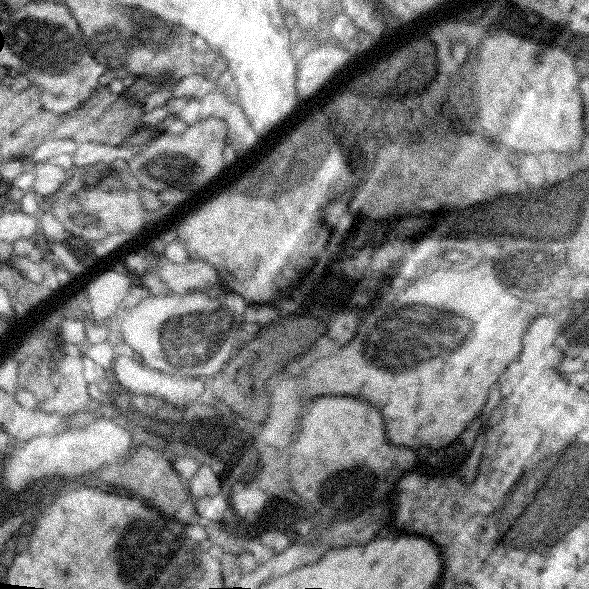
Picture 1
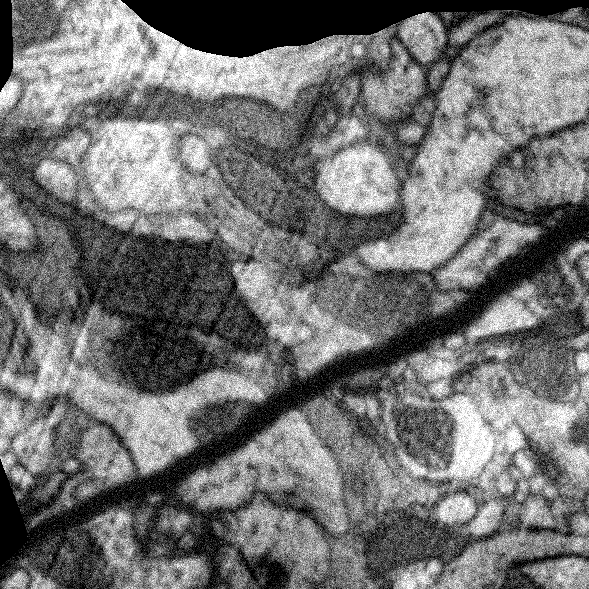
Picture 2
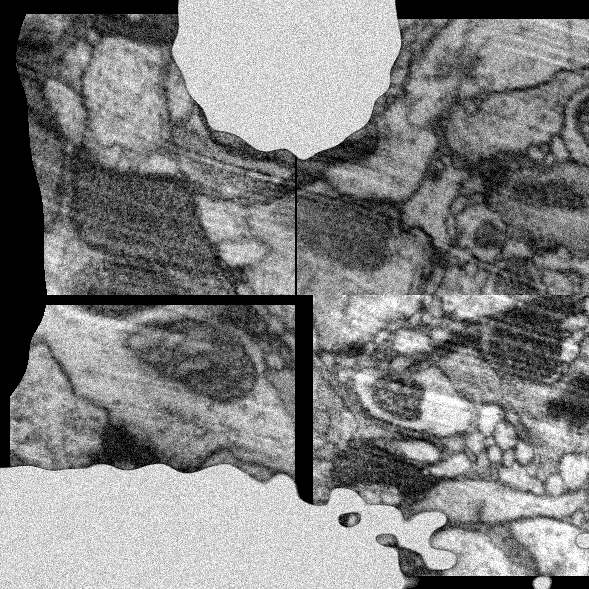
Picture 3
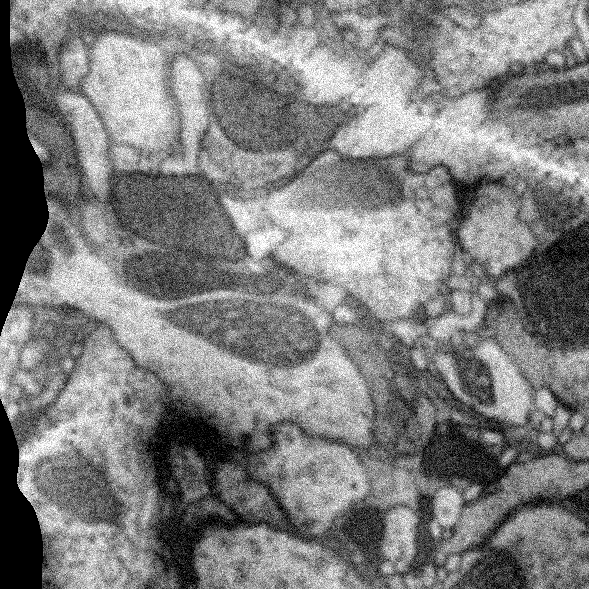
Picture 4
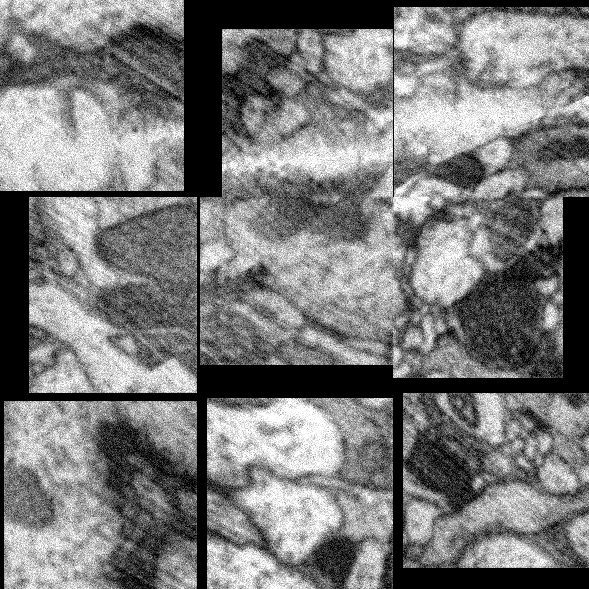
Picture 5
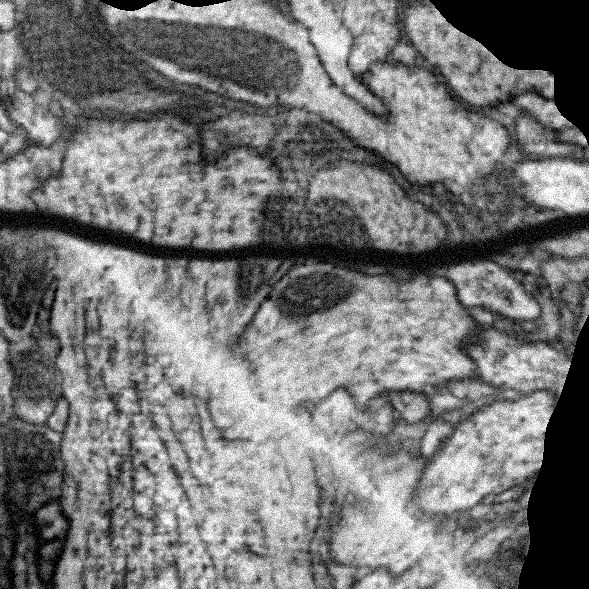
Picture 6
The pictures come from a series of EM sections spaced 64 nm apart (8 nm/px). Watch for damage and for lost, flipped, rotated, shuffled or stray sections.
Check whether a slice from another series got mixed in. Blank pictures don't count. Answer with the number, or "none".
6

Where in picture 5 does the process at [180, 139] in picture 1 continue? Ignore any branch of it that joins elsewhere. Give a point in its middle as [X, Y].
[502, 187]

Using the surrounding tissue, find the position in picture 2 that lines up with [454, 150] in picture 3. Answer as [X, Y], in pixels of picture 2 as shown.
[502, 208]

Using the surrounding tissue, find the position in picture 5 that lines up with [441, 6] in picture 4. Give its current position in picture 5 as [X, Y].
[431, 83]

